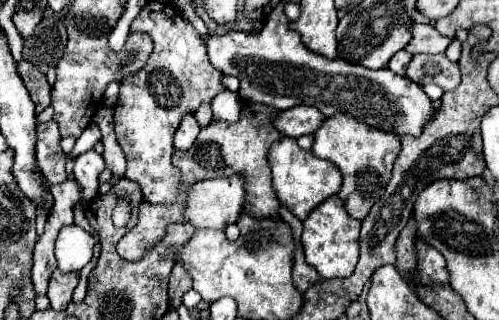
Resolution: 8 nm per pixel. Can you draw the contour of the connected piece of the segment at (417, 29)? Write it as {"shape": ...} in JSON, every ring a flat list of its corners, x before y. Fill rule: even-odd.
{"shape":[[411,24,411,40,407,44,409,54,419,54,427,50,445,50,451,44,451,38,443,38,433,26,429,24]]}

